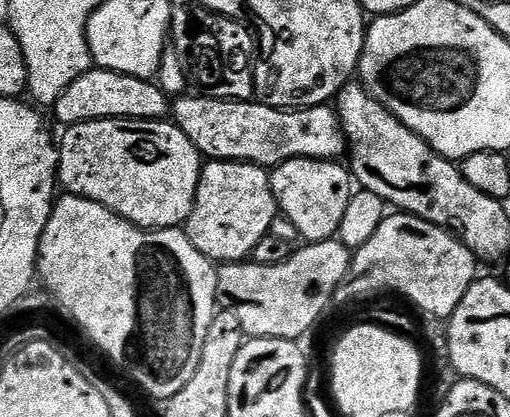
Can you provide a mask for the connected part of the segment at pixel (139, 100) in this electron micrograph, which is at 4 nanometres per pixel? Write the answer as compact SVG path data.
M90 69L71 85L67 93L59 97L55 112L61 125L86 123L92 119L160 119L164 120L171 111L171 99L156 82L124 75L118 71Z

